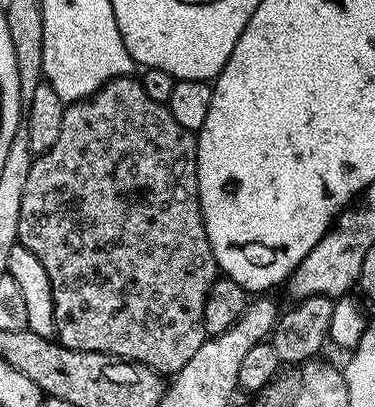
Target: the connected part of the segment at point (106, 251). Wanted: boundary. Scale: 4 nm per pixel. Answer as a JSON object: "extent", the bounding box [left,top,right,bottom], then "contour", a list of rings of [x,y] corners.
{"extent":[19,76,217,375],"contour":[[[134,76],[115,77],[101,86],[92,97],[70,102],[64,108],[61,135],[57,135],[57,143],[53,143],[49,151],[38,154],[29,167],[25,196],[21,198],[19,224],[19,244],[41,259],[41,267],[45,267],[49,275],[49,287],[53,287],[55,337],[59,344],[73,351],[97,351],[124,357],[126,361],[147,365],[160,375],[174,375],[181,371],[181,367],[185,367],[185,363],[189,363],[191,356],[201,348],[201,343],[207,341],[209,334],[205,327],[205,303],[217,280],[217,266],[199,202],[198,159],[196,134],[181,127],[166,105],[157,103],[157,99],[149,99],[149,95],[145,95],[145,87],[141,87]]]}

